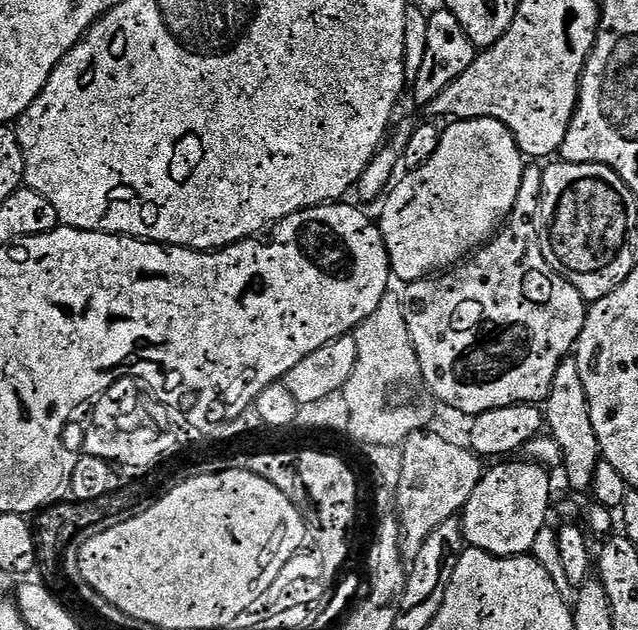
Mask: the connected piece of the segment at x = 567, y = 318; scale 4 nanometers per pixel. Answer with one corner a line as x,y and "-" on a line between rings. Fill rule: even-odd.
527,167
522,174
520,182
520,194
516,194
514,208
506,217
504,227
489,242
482,245
473,253
472,258
459,263
453,270
443,271
433,278
416,280
405,285
406,288
400,292
402,309
408,322
408,332
414,343
414,349
418,355
418,371
421,383
426,383
430,387
432,395
438,399
439,405
455,407
465,414
479,416
488,410
497,408
507,408
513,404
538,404
545,401
552,390
553,379
556,378
558,367
562,361
567,359
575,351
580,334
584,330
584,322
588,311
587,301
565,280
559,272
550,264
550,257
546,255
544,247
544,221
542,219
542,208
540,199
542,194
542,174
543,169

